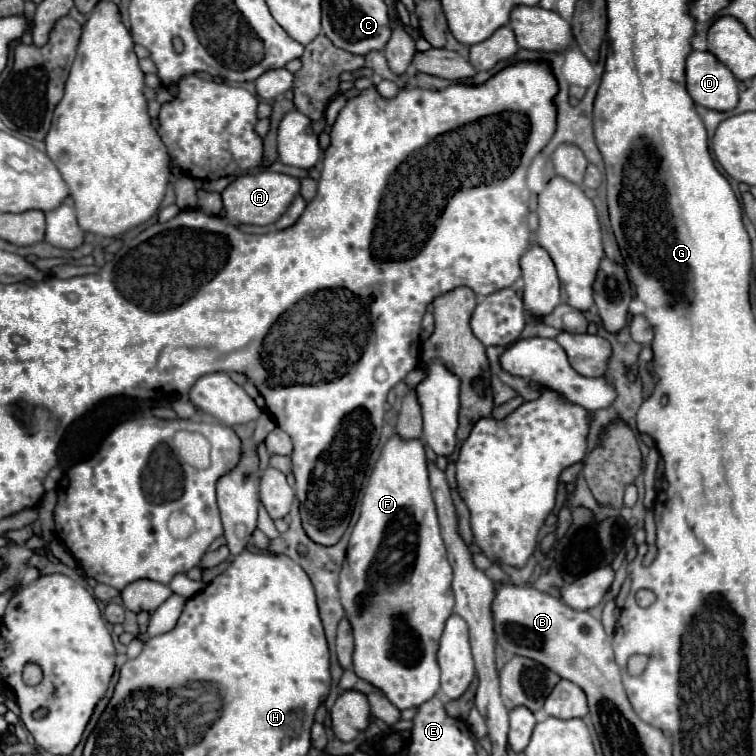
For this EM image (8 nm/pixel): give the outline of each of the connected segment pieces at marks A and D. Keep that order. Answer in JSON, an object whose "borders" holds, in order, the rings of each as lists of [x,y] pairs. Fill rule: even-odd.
{"borders":[[[[257,172],[257,174],[247,174],[237,180],[233,180],[223,192],[223,208],[225,208],[225,218],[237,224],[257,224],[257,226],[267,226],[273,224],[291,204],[291,200],[299,194],[299,180],[287,174],[277,174],[277,172]]],[[[693,50],[687,58],[687,92],[695,104],[711,110],[733,110],[737,106],[737,78],[711,52]]]]}

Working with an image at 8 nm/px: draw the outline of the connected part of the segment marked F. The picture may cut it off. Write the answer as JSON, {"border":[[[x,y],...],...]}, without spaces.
{"border":[[[399,434],[391,436],[383,450],[381,456],[373,468],[373,474],[369,478],[365,496],[363,496],[363,504],[361,504],[361,516],[359,522],[353,528],[351,540],[349,540],[349,548],[347,548],[347,558],[345,558],[345,566],[341,570],[341,580],[339,580],[339,596],[341,596],[341,604],[345,608],[345,616],[353,628],[353,638],[355,638],[355,650],[353,650],[353,672],[363,678],[365,682],[373,684],[375,688],[379,688],[387,700],[399,708],[417,708],[419,704],[427,702],[431,696],[435,696],[439,692],[439,666],[435,660],[435,652],[439,648],[439,638],[441,632],[445,628],[445,620],[453,614],[453,592],[451,592],[451,566],[447,560],[447,552],[445,552],[445,544],[441,540],[439,534],[439,522],[437,522],[437,512],[435,512],[435,502],[431,496],[431,488],[429,488],[429,466],[427,466],[427,458],[425,458],[425,448],[421,440],[403,440]]]}

